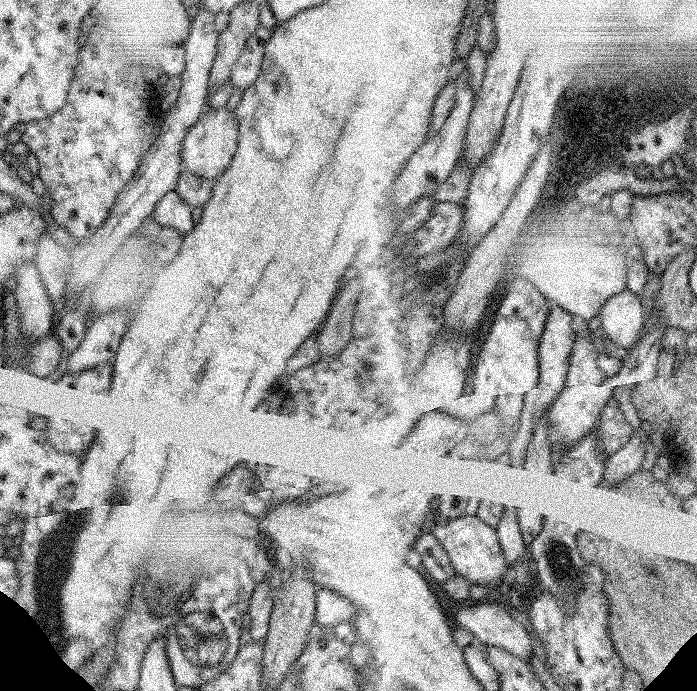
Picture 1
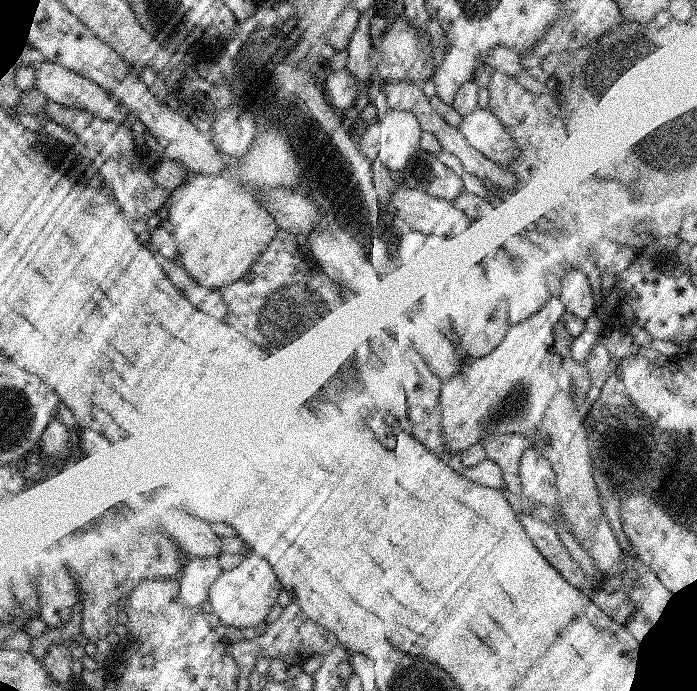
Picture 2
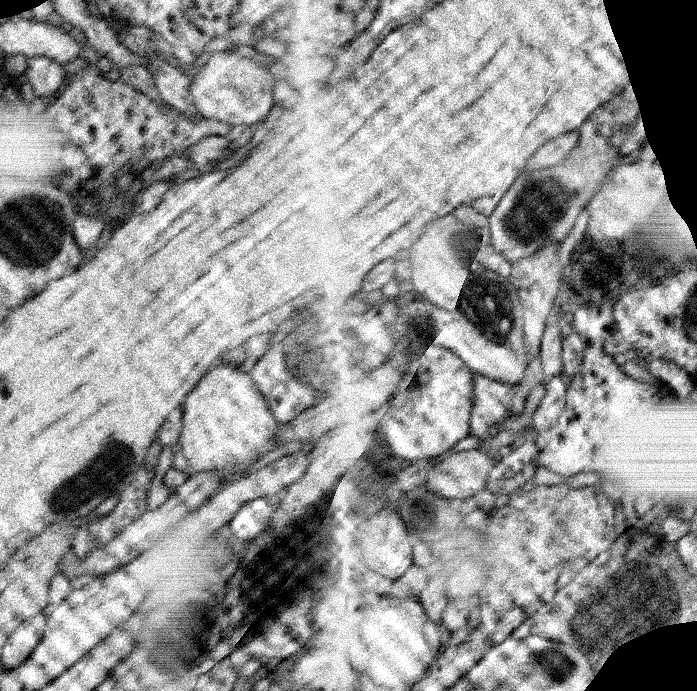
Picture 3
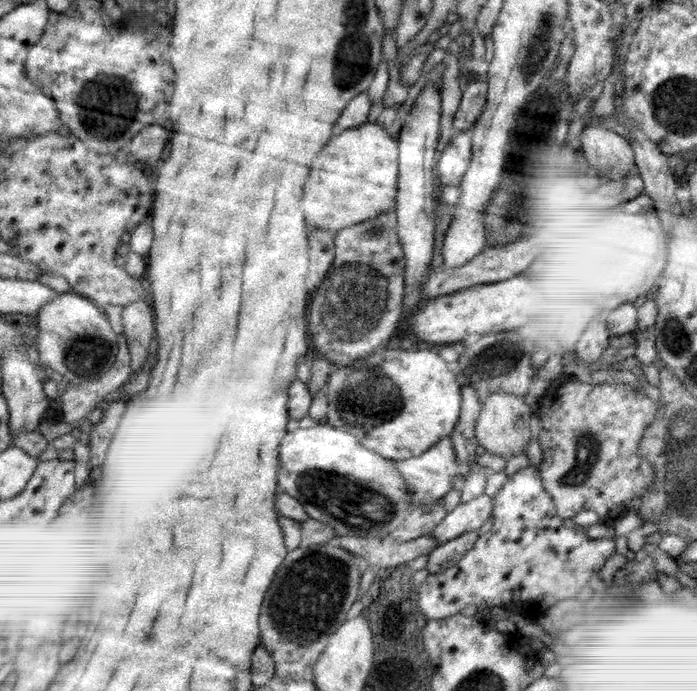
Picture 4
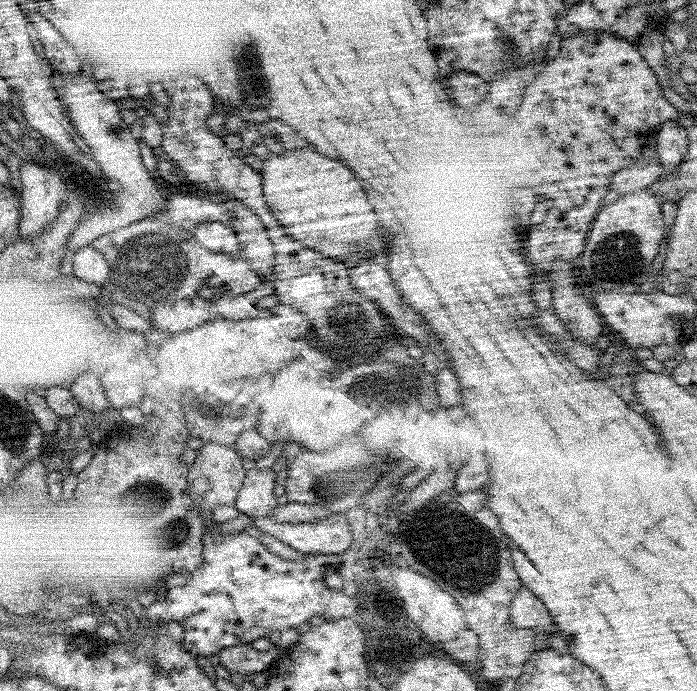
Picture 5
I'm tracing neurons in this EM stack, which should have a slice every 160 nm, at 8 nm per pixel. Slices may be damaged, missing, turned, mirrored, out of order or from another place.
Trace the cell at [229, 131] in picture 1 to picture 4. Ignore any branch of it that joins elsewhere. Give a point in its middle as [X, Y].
[75, 339]

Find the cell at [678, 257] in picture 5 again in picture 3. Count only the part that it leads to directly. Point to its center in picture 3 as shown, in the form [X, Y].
[256, 5]

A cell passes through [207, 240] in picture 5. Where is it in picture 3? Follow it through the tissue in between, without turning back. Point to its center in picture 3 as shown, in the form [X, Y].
[254, 518]

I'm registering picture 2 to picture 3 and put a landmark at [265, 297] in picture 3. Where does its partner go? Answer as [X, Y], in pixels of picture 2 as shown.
[233, 362]

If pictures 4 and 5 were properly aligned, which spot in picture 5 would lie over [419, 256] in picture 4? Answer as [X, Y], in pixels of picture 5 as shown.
[270, 302]

